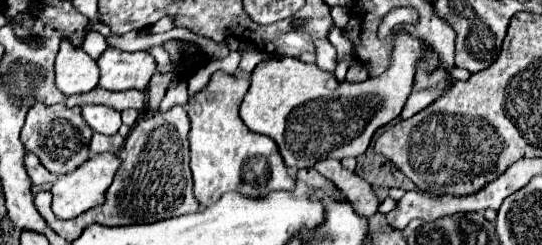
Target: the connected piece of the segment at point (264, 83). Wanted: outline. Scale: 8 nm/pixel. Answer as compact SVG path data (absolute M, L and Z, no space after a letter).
M407 31L395 33L393 55L387 71L381 73L379 77L369 77L367 81L361 81L361 83L347 83L347 81L339 83L333 73L321 71L317 65L301 63L295 57L275 57L267 63L261 63L253 71L251 87L241 103L241 119L251 131L267 135L277 143L279 153L287 167L303 169L303 167L313 167L317 161L323 161L323 159L359 157L367 151L373 133L401 115L403 105L411 95L415 71L421 61L427 61L427 71L433 71L443 65L437 51L433 51L431 47L425 47L425 41L421 41L419 37L413 37Z

